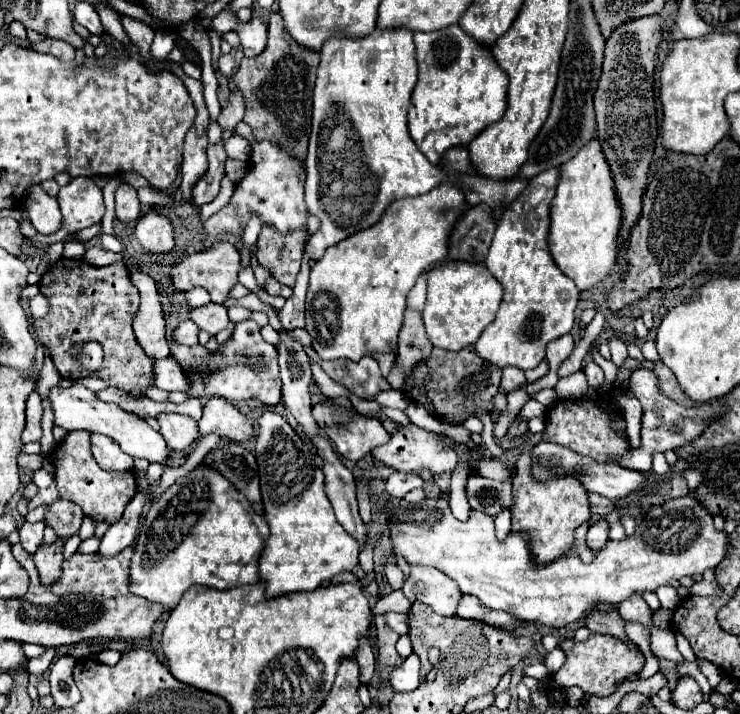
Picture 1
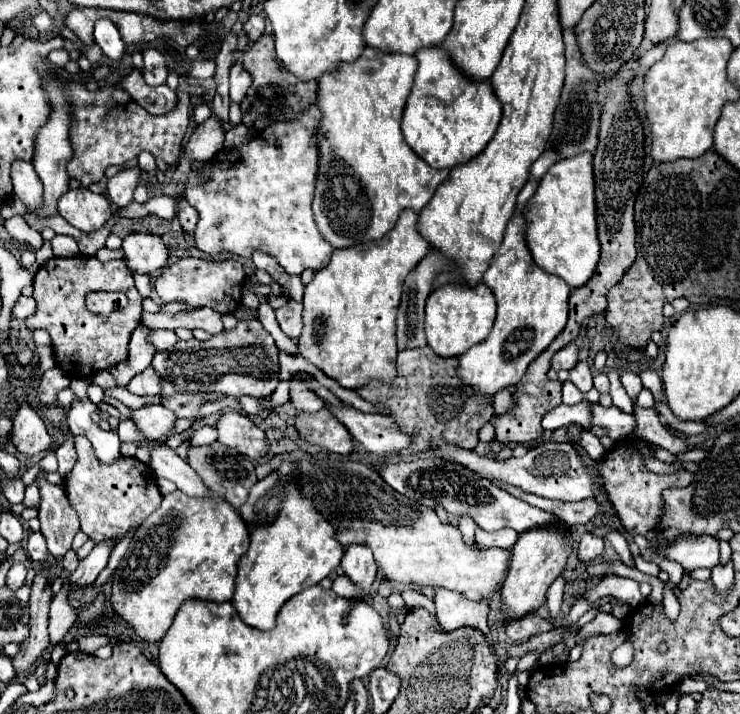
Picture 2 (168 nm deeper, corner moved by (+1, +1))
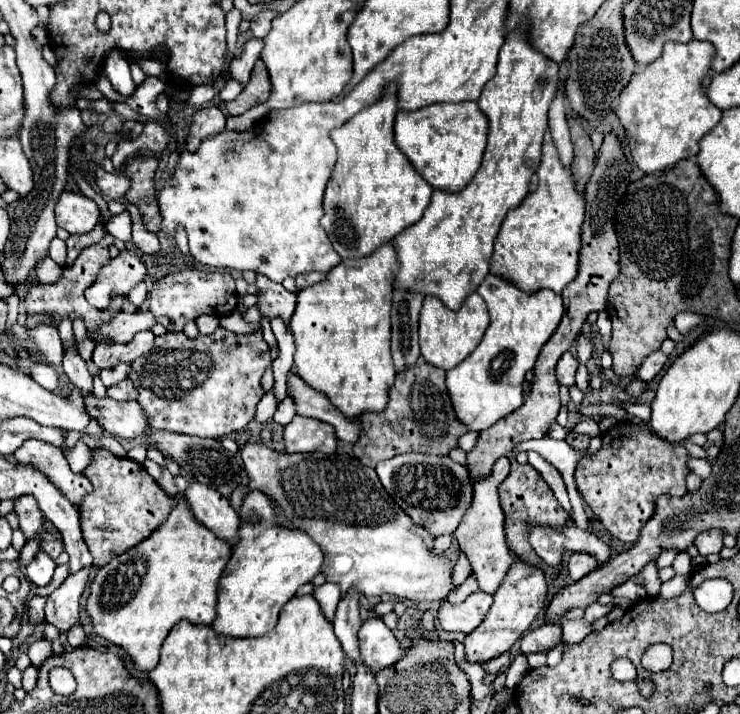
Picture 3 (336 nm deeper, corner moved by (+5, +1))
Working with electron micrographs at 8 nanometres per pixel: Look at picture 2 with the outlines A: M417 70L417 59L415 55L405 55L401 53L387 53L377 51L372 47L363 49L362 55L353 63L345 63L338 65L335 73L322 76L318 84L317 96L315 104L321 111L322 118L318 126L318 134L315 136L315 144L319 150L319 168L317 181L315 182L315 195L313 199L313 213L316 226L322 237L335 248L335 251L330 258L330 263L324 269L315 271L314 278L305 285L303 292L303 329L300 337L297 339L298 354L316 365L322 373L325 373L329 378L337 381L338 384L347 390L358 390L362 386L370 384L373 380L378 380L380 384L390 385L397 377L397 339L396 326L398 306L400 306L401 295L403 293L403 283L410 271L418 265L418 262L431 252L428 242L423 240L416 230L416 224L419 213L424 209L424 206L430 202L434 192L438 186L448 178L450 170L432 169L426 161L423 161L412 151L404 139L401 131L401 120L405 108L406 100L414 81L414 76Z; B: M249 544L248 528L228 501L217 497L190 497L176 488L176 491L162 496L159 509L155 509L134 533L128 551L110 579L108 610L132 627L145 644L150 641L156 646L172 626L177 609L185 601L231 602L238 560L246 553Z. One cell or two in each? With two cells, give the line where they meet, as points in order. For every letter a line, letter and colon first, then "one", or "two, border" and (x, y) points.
A: two, border (418, 214), (407, 209), (380, 238), (335, 249)
B: one

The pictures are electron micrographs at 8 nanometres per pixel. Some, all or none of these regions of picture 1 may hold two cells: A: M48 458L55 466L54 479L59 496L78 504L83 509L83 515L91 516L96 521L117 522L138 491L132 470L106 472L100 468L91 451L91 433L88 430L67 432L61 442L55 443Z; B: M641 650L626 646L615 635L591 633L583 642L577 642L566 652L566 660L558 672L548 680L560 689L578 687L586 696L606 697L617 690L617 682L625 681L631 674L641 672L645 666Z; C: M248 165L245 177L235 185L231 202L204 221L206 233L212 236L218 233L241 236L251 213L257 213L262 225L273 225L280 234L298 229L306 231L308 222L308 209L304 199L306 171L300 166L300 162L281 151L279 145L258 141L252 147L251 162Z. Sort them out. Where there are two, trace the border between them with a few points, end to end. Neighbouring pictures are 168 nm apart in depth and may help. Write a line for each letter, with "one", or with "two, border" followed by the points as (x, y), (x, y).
A: one
B: one
C: one

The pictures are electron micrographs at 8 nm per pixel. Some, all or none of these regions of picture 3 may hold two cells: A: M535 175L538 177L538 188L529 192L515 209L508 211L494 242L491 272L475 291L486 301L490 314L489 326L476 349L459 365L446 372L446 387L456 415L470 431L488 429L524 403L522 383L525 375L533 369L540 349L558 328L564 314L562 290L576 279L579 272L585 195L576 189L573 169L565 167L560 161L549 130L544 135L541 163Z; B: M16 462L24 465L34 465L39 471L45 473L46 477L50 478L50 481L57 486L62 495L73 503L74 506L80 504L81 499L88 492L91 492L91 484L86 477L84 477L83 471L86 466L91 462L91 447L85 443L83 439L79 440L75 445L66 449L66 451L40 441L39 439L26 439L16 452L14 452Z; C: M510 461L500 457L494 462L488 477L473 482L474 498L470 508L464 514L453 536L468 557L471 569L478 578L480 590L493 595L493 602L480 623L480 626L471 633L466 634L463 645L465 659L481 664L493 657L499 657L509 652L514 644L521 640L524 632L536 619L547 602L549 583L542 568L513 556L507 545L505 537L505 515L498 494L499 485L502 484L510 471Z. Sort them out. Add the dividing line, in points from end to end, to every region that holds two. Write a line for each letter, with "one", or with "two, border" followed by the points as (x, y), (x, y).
A: two, border (490, 272), (511, 280), (527, 291), (538, 288), (550, 288), (560, 294)
B: two, border (64, 451), (63, 453), (69, 468), (74, 472), (82, 474)
C: two, border (515, 556), (504, 578), (493, 594)

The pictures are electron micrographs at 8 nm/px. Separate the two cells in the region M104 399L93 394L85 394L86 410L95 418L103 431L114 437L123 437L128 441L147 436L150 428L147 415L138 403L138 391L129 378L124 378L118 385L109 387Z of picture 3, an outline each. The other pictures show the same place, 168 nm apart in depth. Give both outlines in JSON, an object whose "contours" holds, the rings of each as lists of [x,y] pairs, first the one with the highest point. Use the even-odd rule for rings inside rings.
{"contours":[[[[124,378],[118,385],[109,387],[107,392],[107,397],[115,401],[133,401],[138,398],[138,391],[129,378]]],[[[85,394],[84,401],[88,414],[97,420],[103,431],[128,441],[147,436],[150,423],[138,400],[115,401],[110,397],[101,399]]]]}

